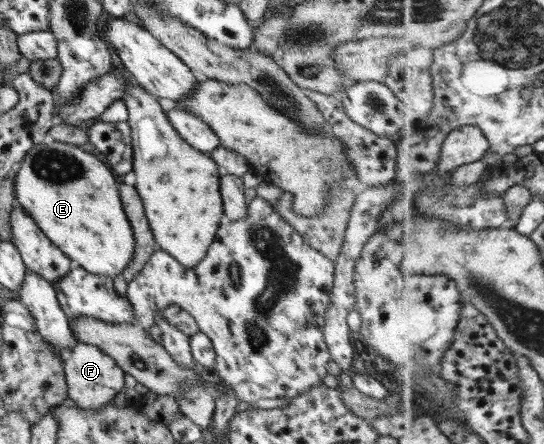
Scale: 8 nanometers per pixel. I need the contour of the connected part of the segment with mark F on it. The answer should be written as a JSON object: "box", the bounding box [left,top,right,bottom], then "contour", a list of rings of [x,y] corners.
{"box":[62,343,124,410],"contour":[[[77,343],[62,362],[68,398],[81,410],[98,410],[107,406],[116,393],[123,391],[124,371],[98,347]]]}

